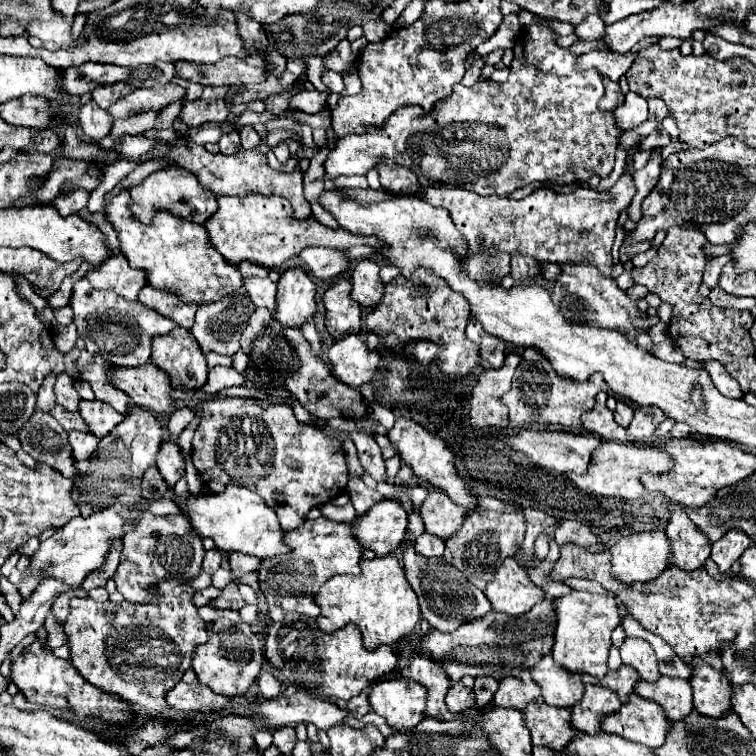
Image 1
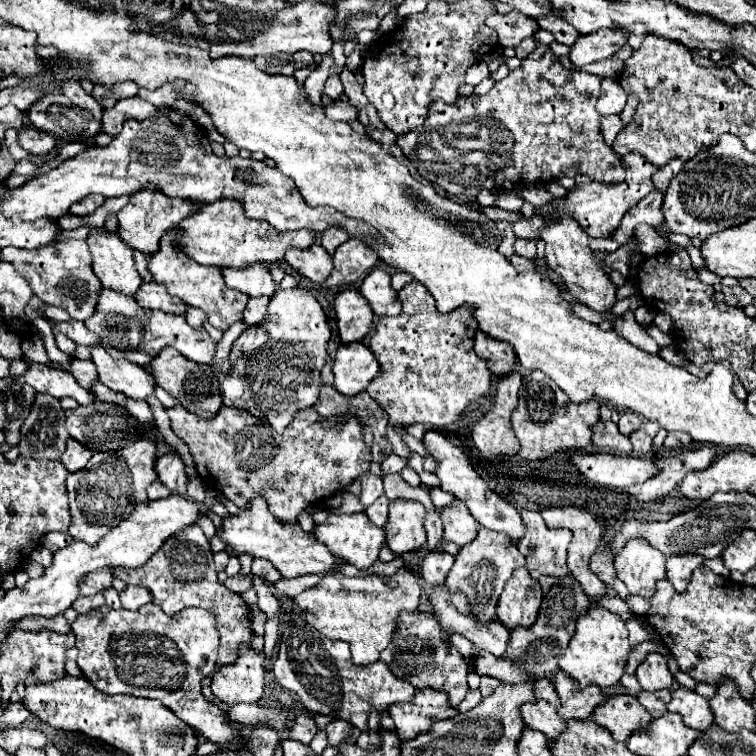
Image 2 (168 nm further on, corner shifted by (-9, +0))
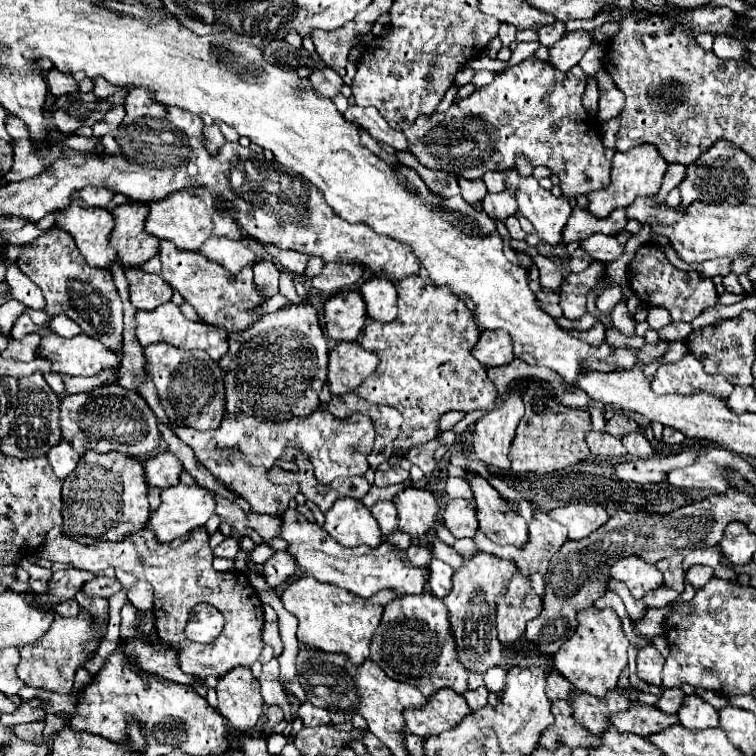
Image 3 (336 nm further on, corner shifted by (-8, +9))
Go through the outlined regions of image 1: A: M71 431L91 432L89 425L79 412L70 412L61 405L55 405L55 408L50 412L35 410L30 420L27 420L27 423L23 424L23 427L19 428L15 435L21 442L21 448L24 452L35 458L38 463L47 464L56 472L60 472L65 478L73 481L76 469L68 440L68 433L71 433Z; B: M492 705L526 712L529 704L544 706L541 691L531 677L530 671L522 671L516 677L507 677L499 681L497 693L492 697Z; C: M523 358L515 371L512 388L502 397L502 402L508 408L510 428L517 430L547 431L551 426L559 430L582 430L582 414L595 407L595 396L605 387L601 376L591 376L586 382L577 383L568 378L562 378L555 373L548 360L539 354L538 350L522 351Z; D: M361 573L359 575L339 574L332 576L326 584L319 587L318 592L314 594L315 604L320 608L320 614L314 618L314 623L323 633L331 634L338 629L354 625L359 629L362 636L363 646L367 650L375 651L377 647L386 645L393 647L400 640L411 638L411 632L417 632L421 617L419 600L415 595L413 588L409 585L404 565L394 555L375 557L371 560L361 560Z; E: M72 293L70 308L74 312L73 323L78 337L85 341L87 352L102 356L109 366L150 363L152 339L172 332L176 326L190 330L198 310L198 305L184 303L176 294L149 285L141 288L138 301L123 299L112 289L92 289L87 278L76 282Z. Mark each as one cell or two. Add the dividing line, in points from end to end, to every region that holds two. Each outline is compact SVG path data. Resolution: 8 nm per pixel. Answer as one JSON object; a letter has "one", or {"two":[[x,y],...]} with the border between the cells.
{"A":{"two":[[50,412],[52,417],[67,433]]},"B":"one","C":"one","D":"one","E":{"two":[[138,301],[158,311],[176,325]]}}

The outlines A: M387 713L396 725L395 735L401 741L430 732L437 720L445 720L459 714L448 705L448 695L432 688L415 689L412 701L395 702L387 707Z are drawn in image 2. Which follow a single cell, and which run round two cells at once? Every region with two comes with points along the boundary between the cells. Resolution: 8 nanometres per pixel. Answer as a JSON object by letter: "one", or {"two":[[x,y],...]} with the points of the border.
{"A":"one"}

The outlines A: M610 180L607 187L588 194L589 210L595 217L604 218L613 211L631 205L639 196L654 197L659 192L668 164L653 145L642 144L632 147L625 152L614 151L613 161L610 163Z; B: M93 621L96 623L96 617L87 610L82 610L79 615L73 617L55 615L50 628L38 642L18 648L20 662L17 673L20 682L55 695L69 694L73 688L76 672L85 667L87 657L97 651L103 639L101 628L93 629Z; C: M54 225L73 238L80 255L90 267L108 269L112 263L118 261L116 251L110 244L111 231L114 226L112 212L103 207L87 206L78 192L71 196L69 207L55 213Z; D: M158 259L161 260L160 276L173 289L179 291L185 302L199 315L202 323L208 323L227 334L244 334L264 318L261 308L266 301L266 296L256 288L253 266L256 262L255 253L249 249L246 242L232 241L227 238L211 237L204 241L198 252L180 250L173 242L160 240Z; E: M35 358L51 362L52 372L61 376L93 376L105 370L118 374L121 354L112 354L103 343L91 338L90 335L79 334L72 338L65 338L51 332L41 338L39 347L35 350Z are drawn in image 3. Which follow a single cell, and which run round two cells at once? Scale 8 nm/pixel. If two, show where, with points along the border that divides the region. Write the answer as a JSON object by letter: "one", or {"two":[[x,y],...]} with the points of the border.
{"A":"one","B":"one","C":"one","D":{"two":[[197,252],[230,271],[238,271],[249,263],[253,264]]},"E":"one"}

